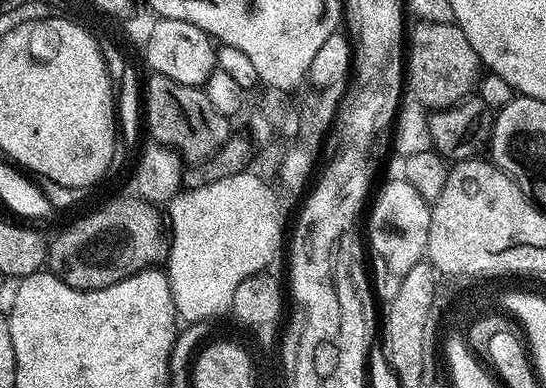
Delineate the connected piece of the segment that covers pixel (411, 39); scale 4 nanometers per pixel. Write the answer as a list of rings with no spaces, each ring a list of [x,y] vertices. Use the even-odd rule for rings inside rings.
[[[417,21],[407,33],[407,89],[422,105],[445,109],[464,101],[474,92],[479,80],[479,62],[475,47],[455,23]]]

